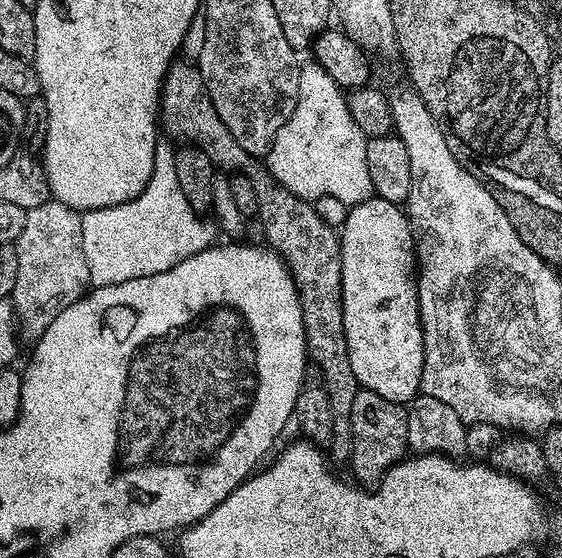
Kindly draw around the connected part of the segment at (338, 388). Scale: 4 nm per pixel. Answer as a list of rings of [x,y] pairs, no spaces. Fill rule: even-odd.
[[[180,59],[168,69],[168,74],[164,77],[164,88],[160,91],[159,120],[162,122],[163,132],[165,129],[169,133],[169,138],[177,137],[177,142],[196,145],[206,151],[217,170],[227,171],[232,175],[244,174],[253,181],[259,201],[258,220],[260,219],[260,225],[264,228],[263,240],[283,257],[285,267],[292,272],[292,278],[296,281],[296,290],[304,312],[308,356],[311,364],[317,365],[322,371],[326,395],[330,395],[330,407],[334,415],[331,460],[347,462],[352,455],[350,415],[358,386],[354,371],[350,367],[350,351],[344,330],[340,233],[324,222],[313,202],[304,201],[286,191],[286,187],[279,185],[257,158],[250,156],[236,142],[226,123],[222,123],[218,111],[214,111],[210,95],[206,91],[206,83],[195,64]]]

